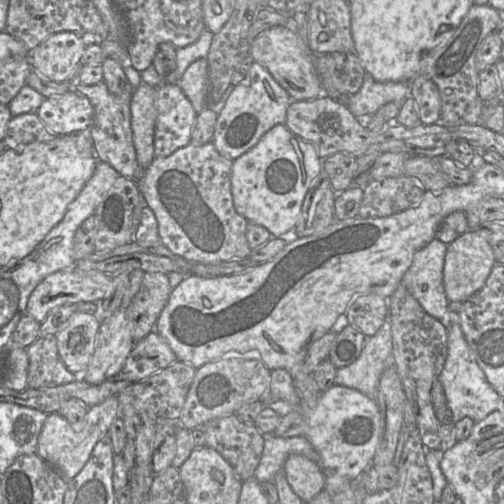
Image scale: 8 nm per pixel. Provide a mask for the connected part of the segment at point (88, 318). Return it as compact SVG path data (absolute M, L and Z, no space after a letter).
M76 311L55 334L59 358L70 372L82 374L87 369L100 326L97 314Z

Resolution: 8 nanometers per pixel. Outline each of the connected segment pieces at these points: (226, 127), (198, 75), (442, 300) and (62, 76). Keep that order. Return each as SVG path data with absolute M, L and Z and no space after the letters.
M254 62L247 76L235 85L218 113L212 142L219 153L234 160L257 144L273 126L285 124L290 95L259 63Z
M206 58L193 62L178 82L179 87L199 113L208 107L209 65Z
M433 238L416 252L401 281L422 308L438 321L449 315L450 302L443 284L447 246L438 238Z
M73 32L50 35L30 50L28 61L32 69L54 82L65 82L77 76L86 44Z

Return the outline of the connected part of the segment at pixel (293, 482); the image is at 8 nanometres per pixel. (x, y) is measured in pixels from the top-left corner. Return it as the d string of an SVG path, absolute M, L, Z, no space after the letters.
M289 455L284 464L284 473L292 490L304 503L324 488L325 477L320 464L303 455Z

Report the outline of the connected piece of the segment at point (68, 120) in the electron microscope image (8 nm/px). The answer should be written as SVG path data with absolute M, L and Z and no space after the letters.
M70 90L45 98L36 114L50 132L63 136L89 130L94 108L86 96Z

